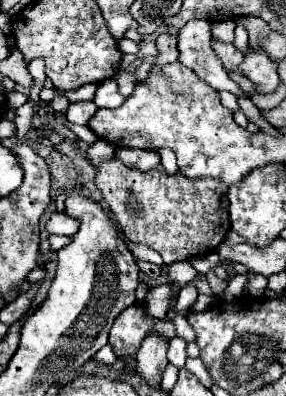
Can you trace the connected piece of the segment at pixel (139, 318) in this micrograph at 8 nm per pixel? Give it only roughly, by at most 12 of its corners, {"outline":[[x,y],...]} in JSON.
{"outline":[[138,304],[116,318],[108,344],[134,372],[148,334],[176,336],[172,320],[156,320]]}

